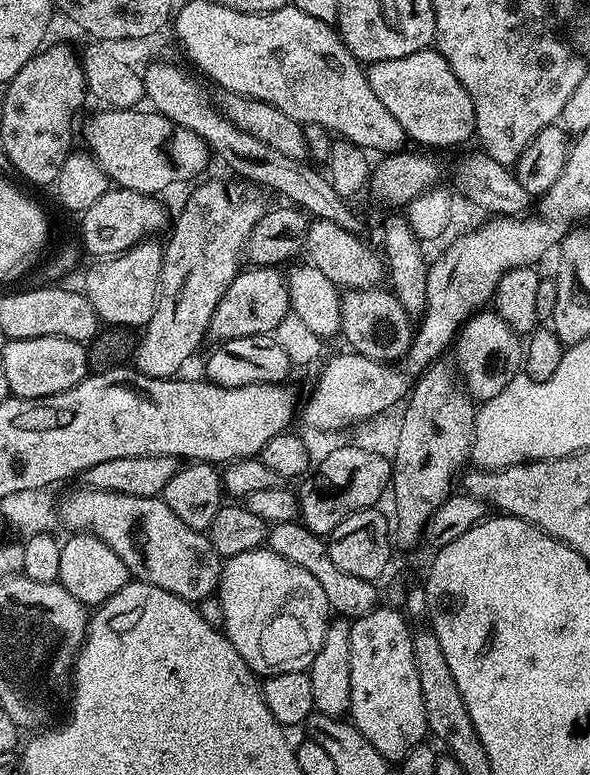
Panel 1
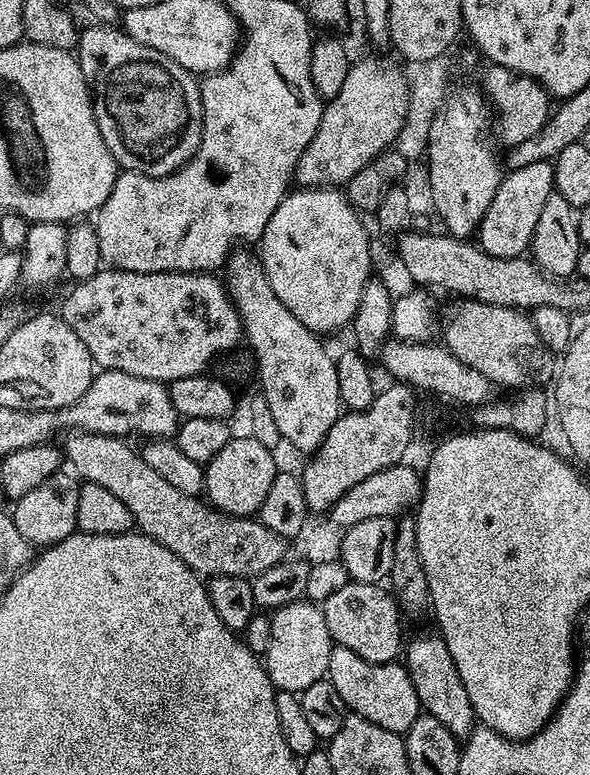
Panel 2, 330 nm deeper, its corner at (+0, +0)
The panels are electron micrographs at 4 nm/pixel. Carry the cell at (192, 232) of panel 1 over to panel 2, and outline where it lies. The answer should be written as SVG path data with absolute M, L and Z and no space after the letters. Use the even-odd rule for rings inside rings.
M368 56L349 67L346 82L342 82L342 90L334 94L334 98L324 105L324 113L318 122L318 130L314 138L310 138L310 146L302 150L296 163L294 180L305 188L323 188L325 186L344 186L358 170L372 163L381 152L395 141L397 134L406 122L408 104L408 81L404 77L403 67L392 60L379 60L376 56Z

